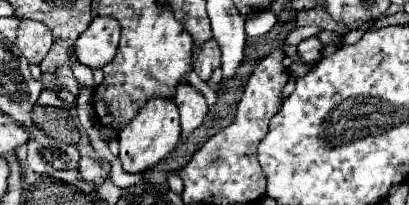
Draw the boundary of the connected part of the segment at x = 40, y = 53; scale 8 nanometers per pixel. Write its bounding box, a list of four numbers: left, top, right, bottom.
[16,19,54,65]

